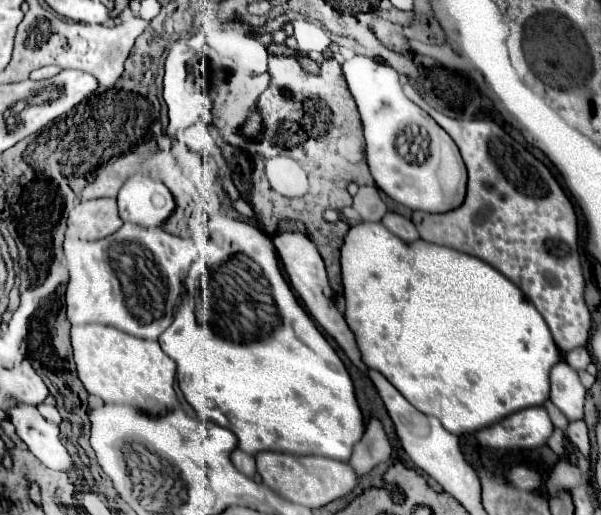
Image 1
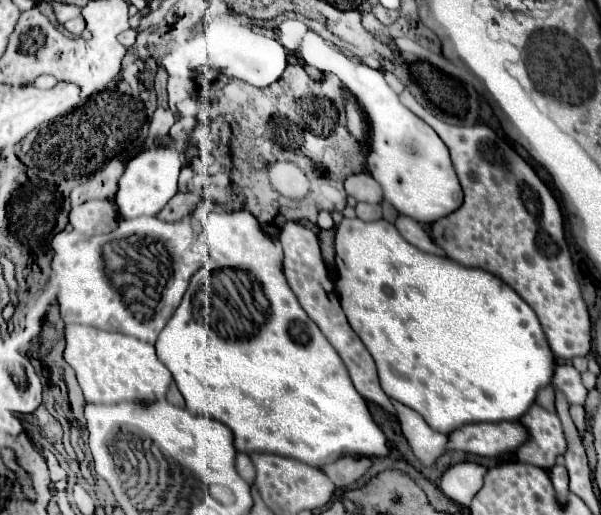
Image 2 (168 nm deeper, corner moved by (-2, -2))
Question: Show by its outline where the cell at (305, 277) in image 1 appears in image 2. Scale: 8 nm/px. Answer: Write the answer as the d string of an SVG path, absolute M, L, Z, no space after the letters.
M285 223L285 227L279 233L279 241L281 241L283 251L285 251L283 271L285 271L289 287L297 295L297 301L301 303L301 307L305 309L305 313L317 323L317 327L321 329L321 333L327 337L327 341L335 347L335 351L343 359L343 363L345 363L345 367L349 371L349 377L351 377L355 389L361 393L361 397L365 397L367 401L379 405L389 415L397 417L397 411L395 411L391 399L385 395L385 391L379 385L379 377L377 377L377 369L375 369L373 357L369 355L369 351L365 349L365 345L357 337L357 333L351 329L351 325L347 323L345 313L343 311L335 311L335 309L339 309L339 303L331 299L331 297L335 297L335 285L329 279L327 267L323 263L317 235L309 227L305 227L305 225Z

